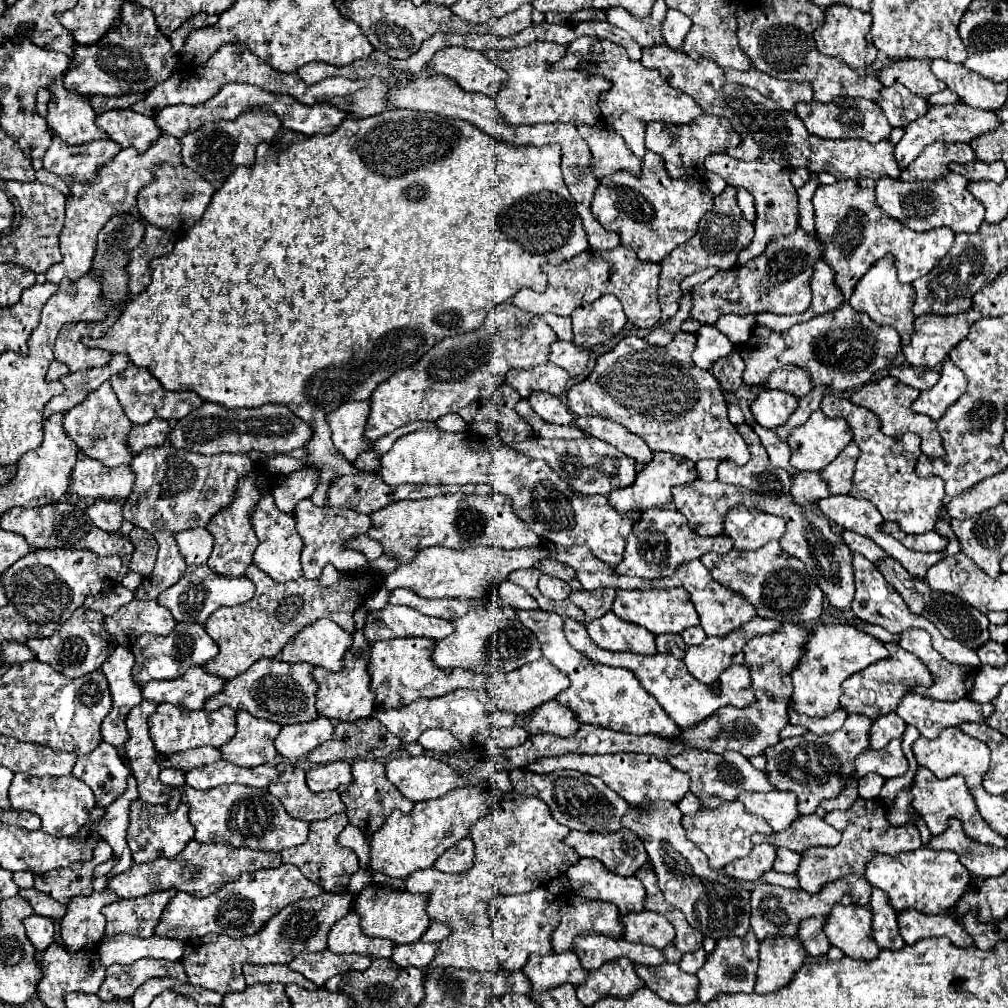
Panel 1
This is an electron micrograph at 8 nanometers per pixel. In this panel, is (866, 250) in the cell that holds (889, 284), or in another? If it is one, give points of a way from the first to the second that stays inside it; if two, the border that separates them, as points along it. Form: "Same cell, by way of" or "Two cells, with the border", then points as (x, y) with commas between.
Two cells, with the border (848, 302), (853, 286), (856, 286), (856, 283), (877, 260), (886, 256), (894, 258), (899, 280), (903, 284), (912, 284)

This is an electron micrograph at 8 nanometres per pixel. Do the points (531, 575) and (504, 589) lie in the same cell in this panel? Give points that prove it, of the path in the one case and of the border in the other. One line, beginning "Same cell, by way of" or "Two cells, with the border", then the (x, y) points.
Two cells, with the border (508, 579), (511, 582), (513, 582), (513, 584), (516, 584), (518, 587), (525, 589), (535, 599)

